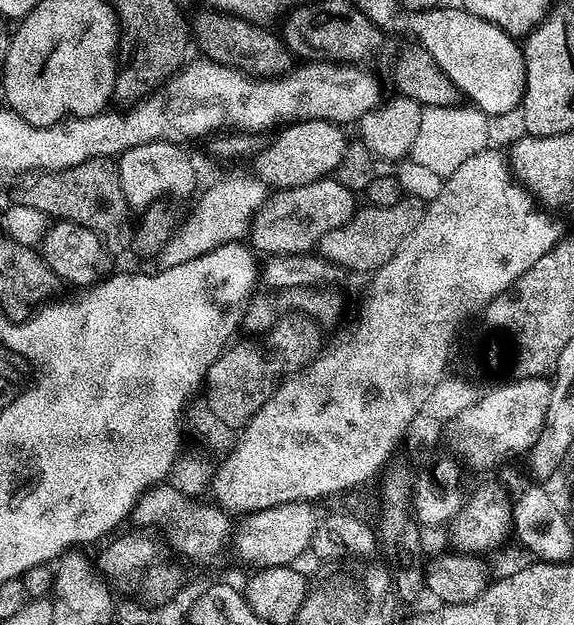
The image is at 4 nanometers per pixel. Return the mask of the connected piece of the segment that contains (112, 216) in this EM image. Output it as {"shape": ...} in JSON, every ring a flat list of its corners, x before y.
{"shape":[[92,158,79,166,68,167,67,170,55,173,39,172,31,181,34,182,20,197,21,204,36,207,36,211,44,211,47,218,71,221,80,223,80,227,88,227,88,231,97,235,107,253,111,255,127,252,131,248,135,222,130,221,132,210,120,187,113,160]]}

